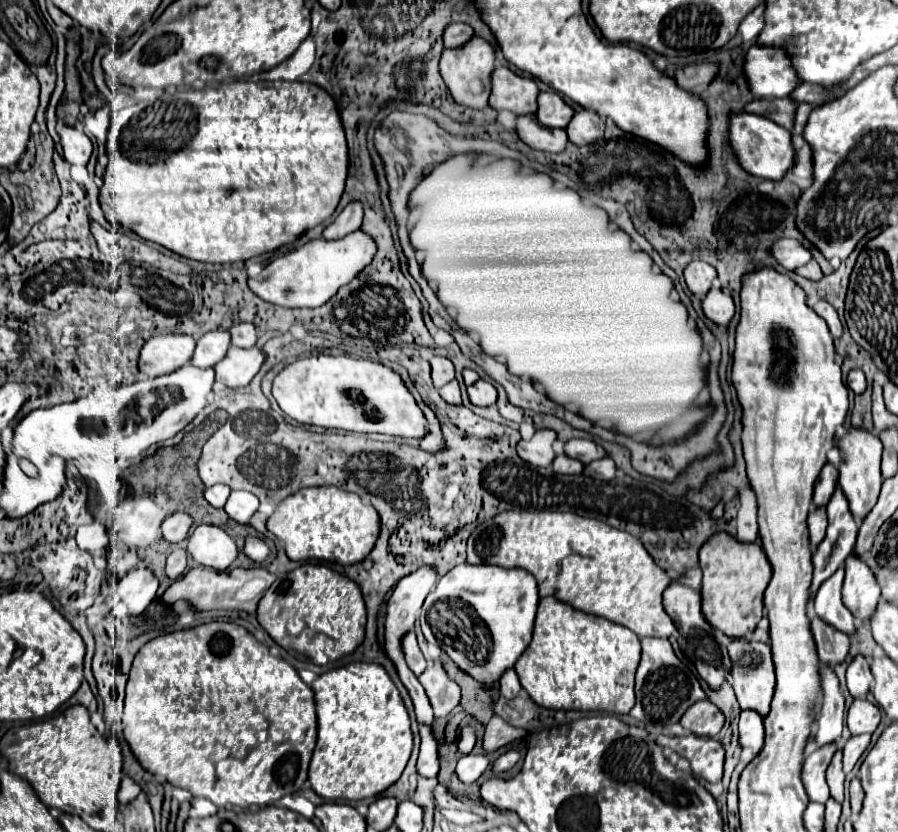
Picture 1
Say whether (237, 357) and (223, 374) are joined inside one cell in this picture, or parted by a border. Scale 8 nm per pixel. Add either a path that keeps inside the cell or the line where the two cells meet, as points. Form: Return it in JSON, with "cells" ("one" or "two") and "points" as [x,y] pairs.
{"cells":"one","points":[[228,366]]}

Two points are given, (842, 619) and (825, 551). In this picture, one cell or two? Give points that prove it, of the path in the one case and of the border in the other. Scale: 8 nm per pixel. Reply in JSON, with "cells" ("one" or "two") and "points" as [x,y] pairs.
{"cells":"two","points":[[811,603],[814,601],[820,586],[838,568],[843,567]]}

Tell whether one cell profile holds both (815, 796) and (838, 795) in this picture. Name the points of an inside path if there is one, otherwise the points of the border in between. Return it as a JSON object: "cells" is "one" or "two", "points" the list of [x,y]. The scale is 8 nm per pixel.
{"cells":"two","points":[[829,799],[830,793],[825,773],[832,758],[841,747]]}

